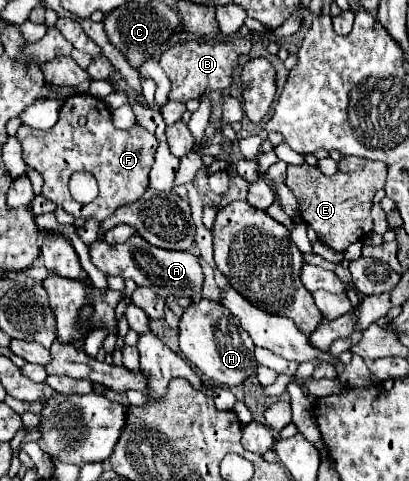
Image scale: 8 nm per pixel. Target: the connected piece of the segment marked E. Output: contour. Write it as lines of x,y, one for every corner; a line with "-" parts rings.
347,156
339,161
339,169
333,177
327,177
319,171
319,167
289,165
285,185
295,193
299,201
301,219
317,233
319,241
329,245
335,251
345,251
351,243
365,237
371,227
371,203
377,189
385,185
387,167
381,161

